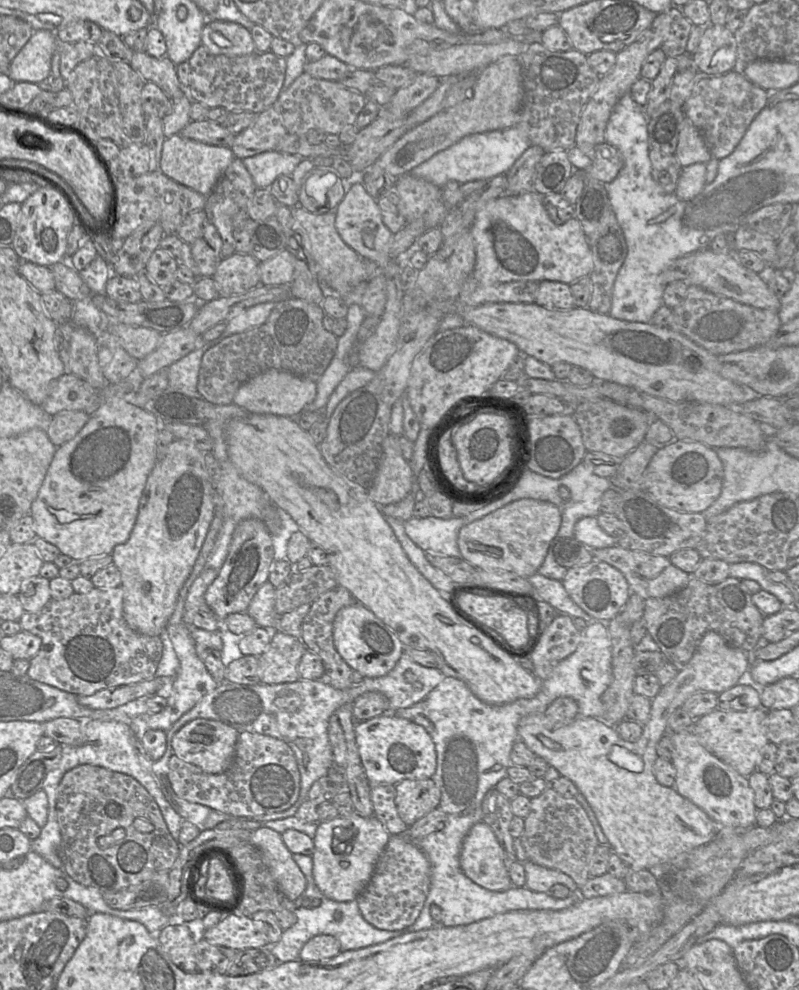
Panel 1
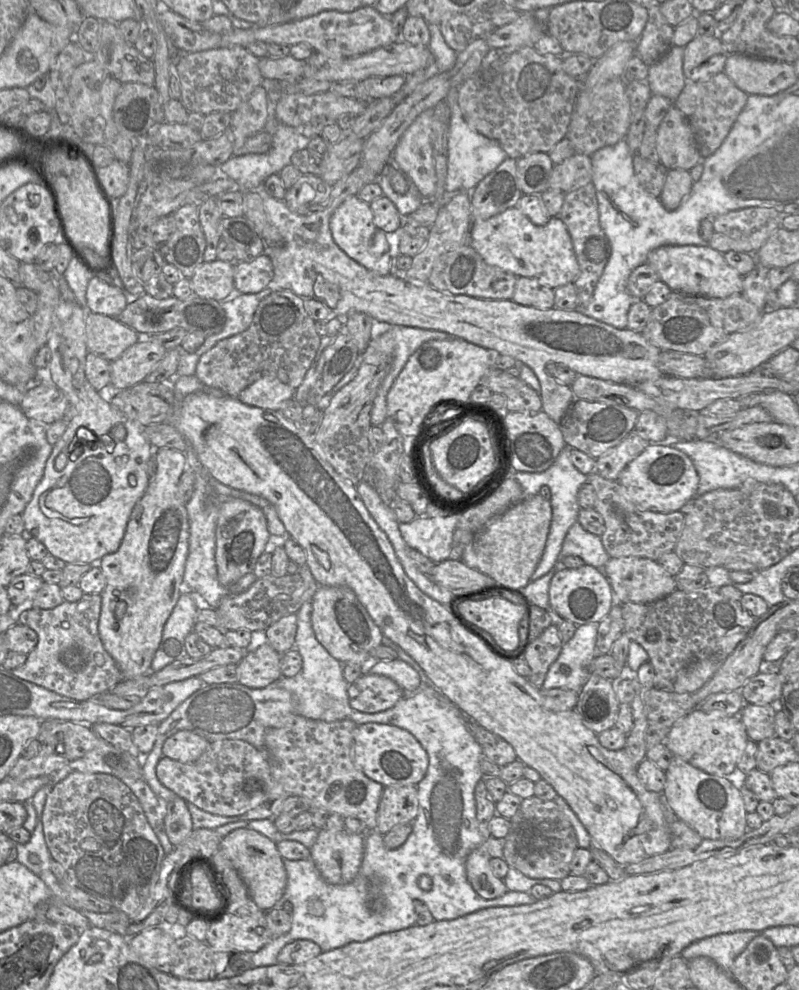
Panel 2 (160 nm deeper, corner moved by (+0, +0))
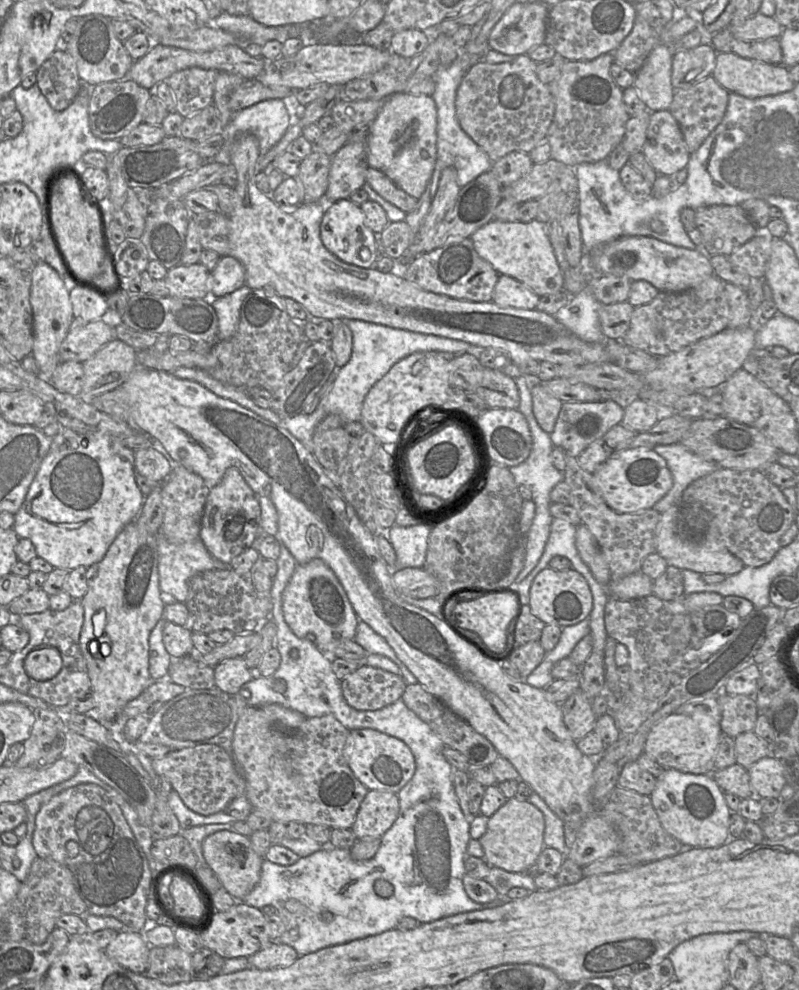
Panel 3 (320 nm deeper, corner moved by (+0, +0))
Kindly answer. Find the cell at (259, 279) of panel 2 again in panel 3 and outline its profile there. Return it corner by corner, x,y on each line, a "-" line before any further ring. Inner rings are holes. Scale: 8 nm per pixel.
231,255
221,256
215,268
210,272
211,292
209,298
218,298
245,285
243,264

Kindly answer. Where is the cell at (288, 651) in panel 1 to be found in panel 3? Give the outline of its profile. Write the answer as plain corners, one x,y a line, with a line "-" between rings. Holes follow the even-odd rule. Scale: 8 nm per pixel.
243,657
226,660
214,668
215,687
228,694
237,694
242,687
256,676

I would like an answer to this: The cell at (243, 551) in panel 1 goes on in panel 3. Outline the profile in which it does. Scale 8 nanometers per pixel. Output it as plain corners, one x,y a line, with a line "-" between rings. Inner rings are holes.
229,467
221,482
210,488
199,537
214,558
229,564
233,558
252,546
261,529
260,516
257,494
249,487
237,468

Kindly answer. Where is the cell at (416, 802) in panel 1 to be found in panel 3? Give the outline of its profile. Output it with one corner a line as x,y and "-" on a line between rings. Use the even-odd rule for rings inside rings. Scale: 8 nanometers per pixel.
370,790
361,802
350,829
357,840
380,839
396,821
399,809
396,793

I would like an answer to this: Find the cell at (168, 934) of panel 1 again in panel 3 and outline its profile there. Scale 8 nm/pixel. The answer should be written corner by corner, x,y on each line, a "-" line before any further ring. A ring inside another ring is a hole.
120,931
104,951
110,959
122,967
144,974
148,967
150,948
141,933

